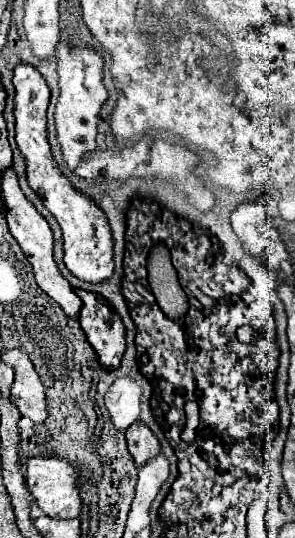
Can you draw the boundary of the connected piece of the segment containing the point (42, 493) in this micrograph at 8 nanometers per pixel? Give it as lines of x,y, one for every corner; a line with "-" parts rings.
36,456
28,460
28,472
26,472
26,482
28,488
32,492
32,496
36,498
38,508
48,514
50,518
60,516
60,518
76,518
82,510
82,500
80,500
80,492
78,492
78,472
72,464
68,464
66,460
58,458
58,456

